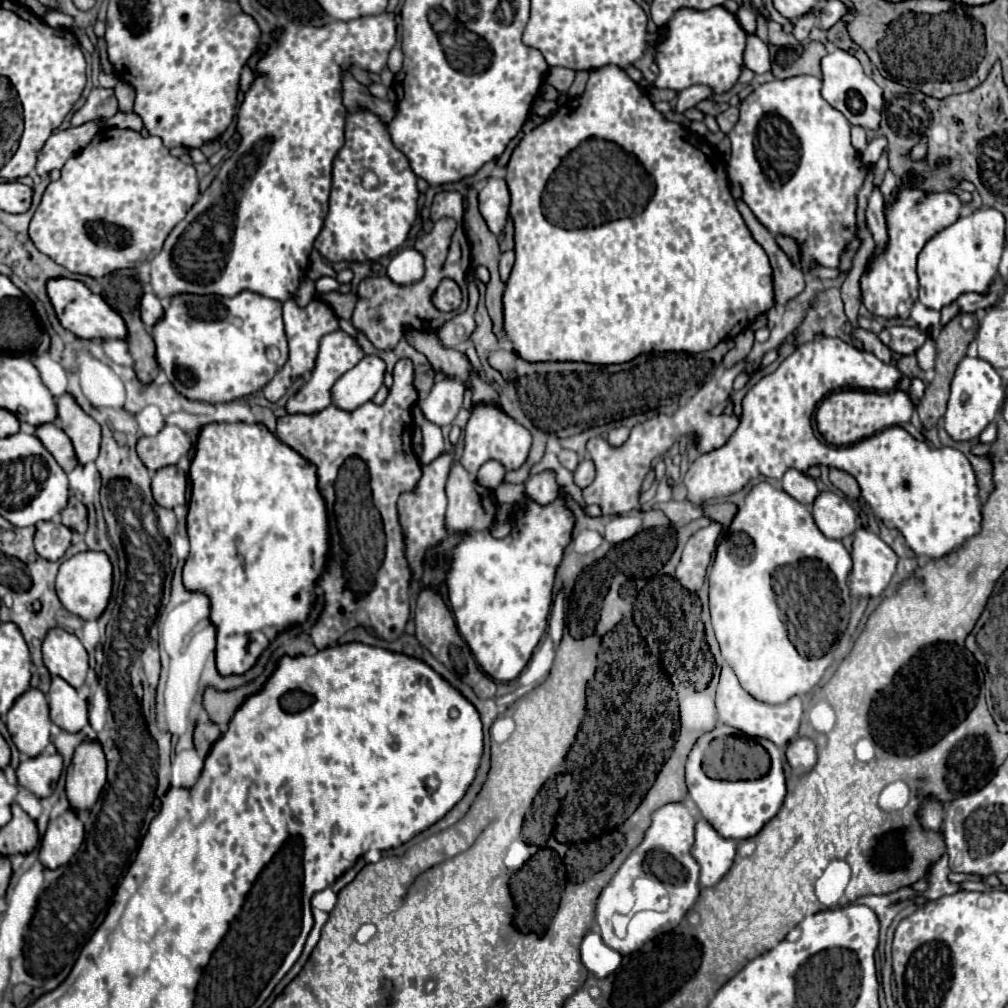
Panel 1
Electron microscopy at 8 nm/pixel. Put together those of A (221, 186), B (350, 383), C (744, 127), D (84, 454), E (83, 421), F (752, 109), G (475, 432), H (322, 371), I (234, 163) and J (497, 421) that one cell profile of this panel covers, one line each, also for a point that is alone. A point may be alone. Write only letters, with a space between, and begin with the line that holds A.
A I
B
C F
D E
G J
H

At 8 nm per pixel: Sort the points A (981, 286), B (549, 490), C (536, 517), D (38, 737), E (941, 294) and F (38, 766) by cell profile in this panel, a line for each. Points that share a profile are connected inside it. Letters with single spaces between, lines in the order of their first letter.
A E
B
C
D
F

